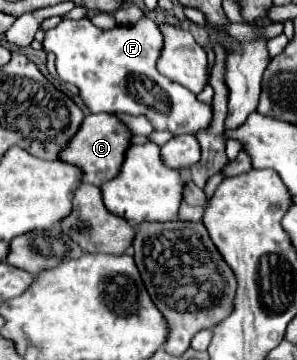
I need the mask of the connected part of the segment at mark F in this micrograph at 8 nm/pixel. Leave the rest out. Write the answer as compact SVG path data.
M142 17L134 25L118 25L114 29L98 29L90 19L64 19L46 31L44 49L56 55L60 79L80 89L80 97L90 113L122 111L144 115L156 131L170 131L172 135L196 135L212 123L212 105L198 101L192 91L156 71L162 33L148 17Z

